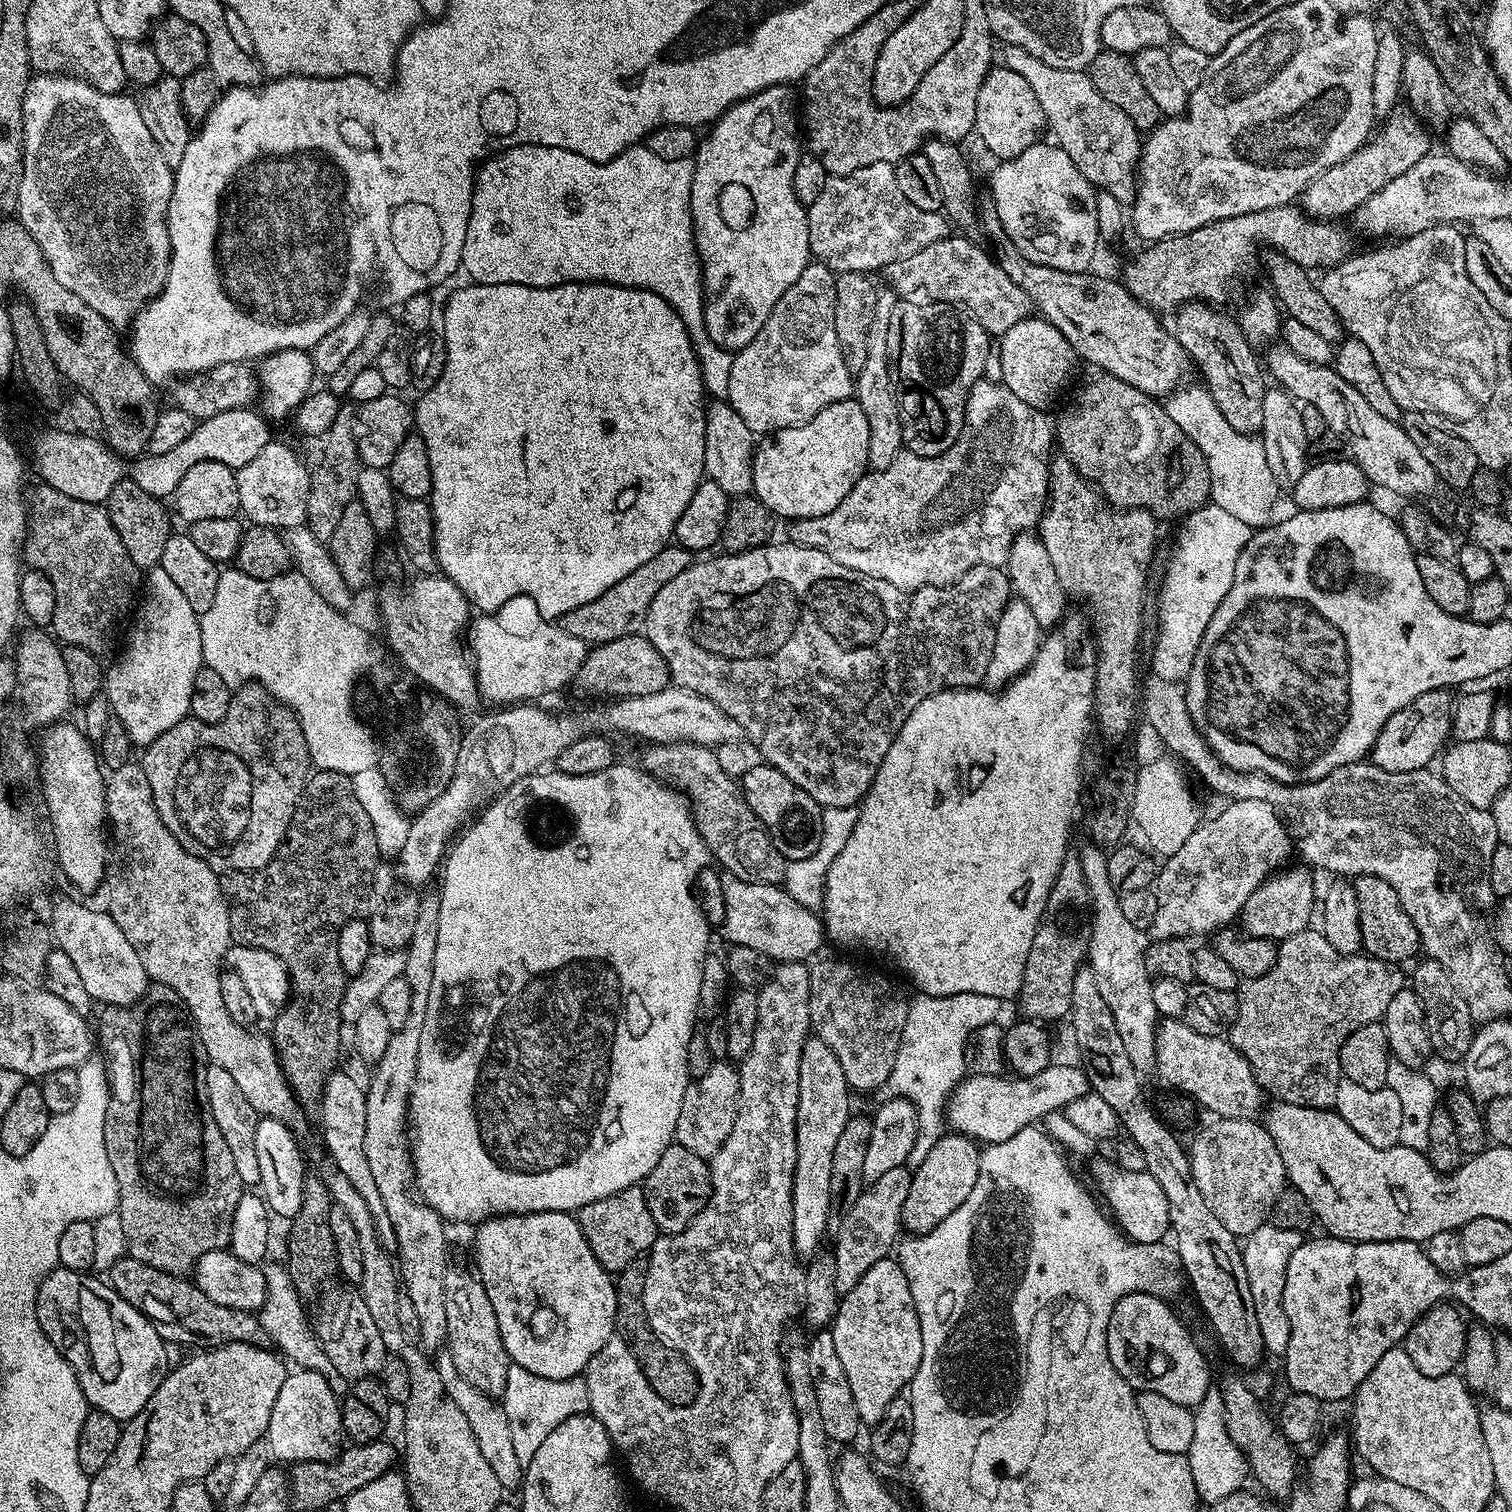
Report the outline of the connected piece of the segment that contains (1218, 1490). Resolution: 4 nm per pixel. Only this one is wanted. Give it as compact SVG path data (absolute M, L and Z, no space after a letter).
M1219 1387L1208 1389L1206 1396L1193 1409L1194 1439L1187 1450L1191 1474L1194 1477L1197 1497L1205 1503L1220 1501L1239 1491L1249 1477L1248 1461L1226 1430L1225 1408Z

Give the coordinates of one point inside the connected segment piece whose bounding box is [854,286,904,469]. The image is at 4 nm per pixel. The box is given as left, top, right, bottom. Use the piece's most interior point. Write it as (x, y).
(873, 385)

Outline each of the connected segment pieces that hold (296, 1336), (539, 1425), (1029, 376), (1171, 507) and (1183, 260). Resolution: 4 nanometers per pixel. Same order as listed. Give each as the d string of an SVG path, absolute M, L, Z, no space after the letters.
M283 1263L263 1265L264 1277L266 1278L266 1298L264 1305L258 1310L260 1325L264 1327L265 1334L274 1345L275 1351L289 1365L297 1369L308 1369L320 1372L324 1377L333 1375L333 1368L330 1366L330 1358L320 1345L320 1339L316 1337L313 1327L310 1325L310 1318L304 1314L305 1301L296 1293L296 1287L292 1285L292 1275L288 1273Z
M515 1366L508 1369L502 1405L510 1424L511 1445L514 1446L515 1457L523 1466L528 1465L530 1458L534 1458L534 1453L538 1446L542 1446L542 1442L546 1442L550 1430L558 1430L558 1426L562 1426L566 1418L583 1416L589 1411L588 1391L583 1375L552 1379Z
M1029 316L1017 325L1012 326L999 339L1000 380L1012 394L1041 410L1061 390L1066 380L1074 370L1078 357L1073 347L1057 328L1040 316Z
M1117 376L1097 377L1061 410L1060 417L1055 417L1054 440L1062 455L1115 507L1145 508L1161 521L1183 518L1205 507L1211 490L1207 466L1194 442L1174 424L1165 407Z
M1295 203L1283 204L1270 210L1258 210L1250 214L1242 214L1234 218L1219 220L1213 224L1202 226L1198 230L1183 232L1181 236L1169 236L1167 240L1157 240L1145 252L1140 252L1124 268L1122 283L1128 293L1136 300L1141 300L1147 308L1157 314L1175 313L1177 308L1198 300L1213 306L1224 306L1228 300L1228 291L1232 283L1239 276L1244 276L1252 267L1257 267L1258 252L1256 256L1256 240L1260 244L1268 244L1269 249L1283 252L1284 257L1293 260L1298 266L1315 270L1321 264L1321 269L1327 270L1343 260L1347 260L1353 251L1346 233L1340 229L1341 225L1327 220L1314 220L1304 213L1303 208Z

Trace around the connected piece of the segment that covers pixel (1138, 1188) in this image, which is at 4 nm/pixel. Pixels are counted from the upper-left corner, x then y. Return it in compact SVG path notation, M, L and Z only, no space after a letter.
M1111 1159L1108 1160L1098 1161L1092 1168L1092 1176L1100 1187L1102 1200L1104 1195L1103 1203L1111 1219L1134 1244L1161 1243L1170 1232L1170 1210L1166 1206L1166 1194L1162 1194L1162 1186L1158 1186L1158 1181L1149 1172L1127 1172Z

